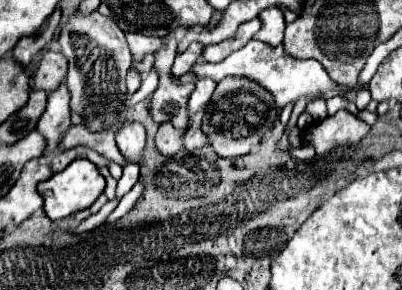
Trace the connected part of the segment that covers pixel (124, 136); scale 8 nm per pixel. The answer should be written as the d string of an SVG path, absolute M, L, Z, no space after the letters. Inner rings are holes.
M139 122L123 124L123 130L117 134L117 148L129 162L139 164L145 150L145 128Z

